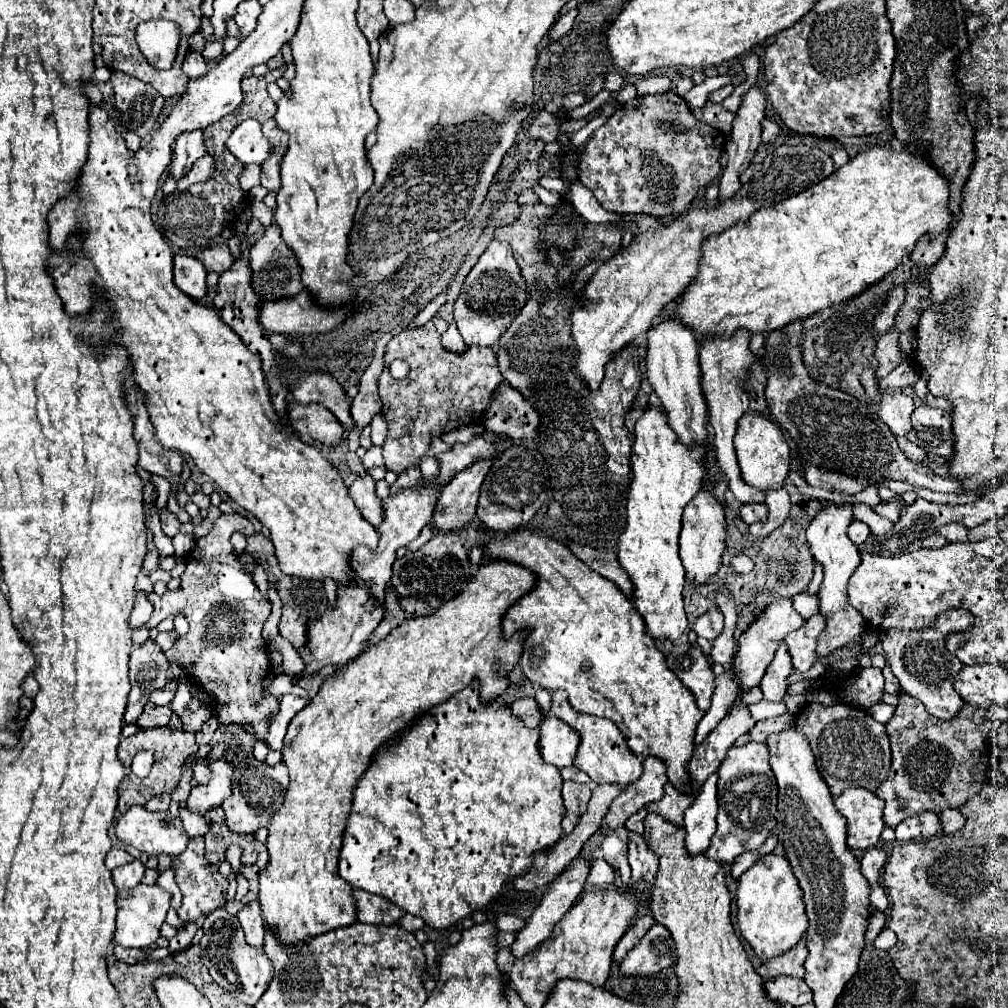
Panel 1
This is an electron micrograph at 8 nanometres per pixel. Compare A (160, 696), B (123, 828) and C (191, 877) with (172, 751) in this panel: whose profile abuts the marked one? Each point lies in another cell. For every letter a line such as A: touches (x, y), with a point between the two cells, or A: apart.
A: apart
B: touches (132, 806)
C: apart

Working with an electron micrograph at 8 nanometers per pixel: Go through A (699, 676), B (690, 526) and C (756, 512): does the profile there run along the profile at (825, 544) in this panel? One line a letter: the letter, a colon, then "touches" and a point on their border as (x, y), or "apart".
A: apart
B: apart
C: apart

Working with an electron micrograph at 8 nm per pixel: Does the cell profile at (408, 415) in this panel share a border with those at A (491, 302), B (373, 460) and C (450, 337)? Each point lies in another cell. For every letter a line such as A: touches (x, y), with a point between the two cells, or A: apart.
A: touches (480, 345)
B: touches (383, 456)
C: touches (448, 348)

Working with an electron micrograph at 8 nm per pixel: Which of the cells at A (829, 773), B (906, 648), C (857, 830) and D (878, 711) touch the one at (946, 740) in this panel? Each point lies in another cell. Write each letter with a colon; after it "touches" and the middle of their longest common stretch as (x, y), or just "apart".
A: touches (890, 756)
B: touches (927, 710)
C: touches (883, 807)
D: touches (892, 716)

